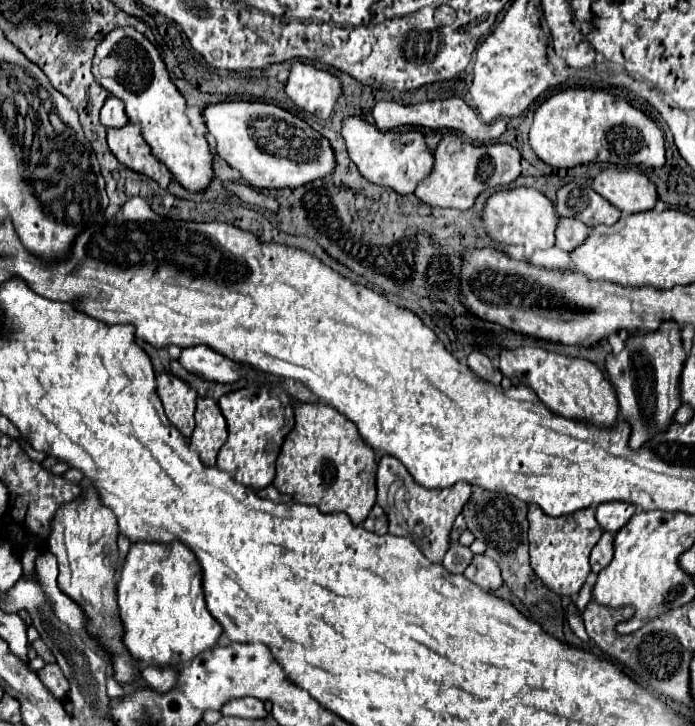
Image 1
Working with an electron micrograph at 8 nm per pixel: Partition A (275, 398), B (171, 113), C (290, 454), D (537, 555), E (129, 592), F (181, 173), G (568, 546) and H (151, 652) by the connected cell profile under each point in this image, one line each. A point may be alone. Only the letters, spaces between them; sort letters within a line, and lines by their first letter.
A
B F
C
D G
E H

